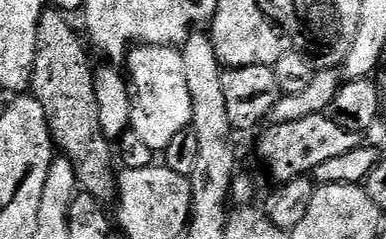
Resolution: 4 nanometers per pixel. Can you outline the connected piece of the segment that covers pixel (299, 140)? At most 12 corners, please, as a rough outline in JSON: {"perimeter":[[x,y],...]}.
{"perimeter":[[326,113],[271,124],[259,154],[279,184],[345,156],[360,135]]}

